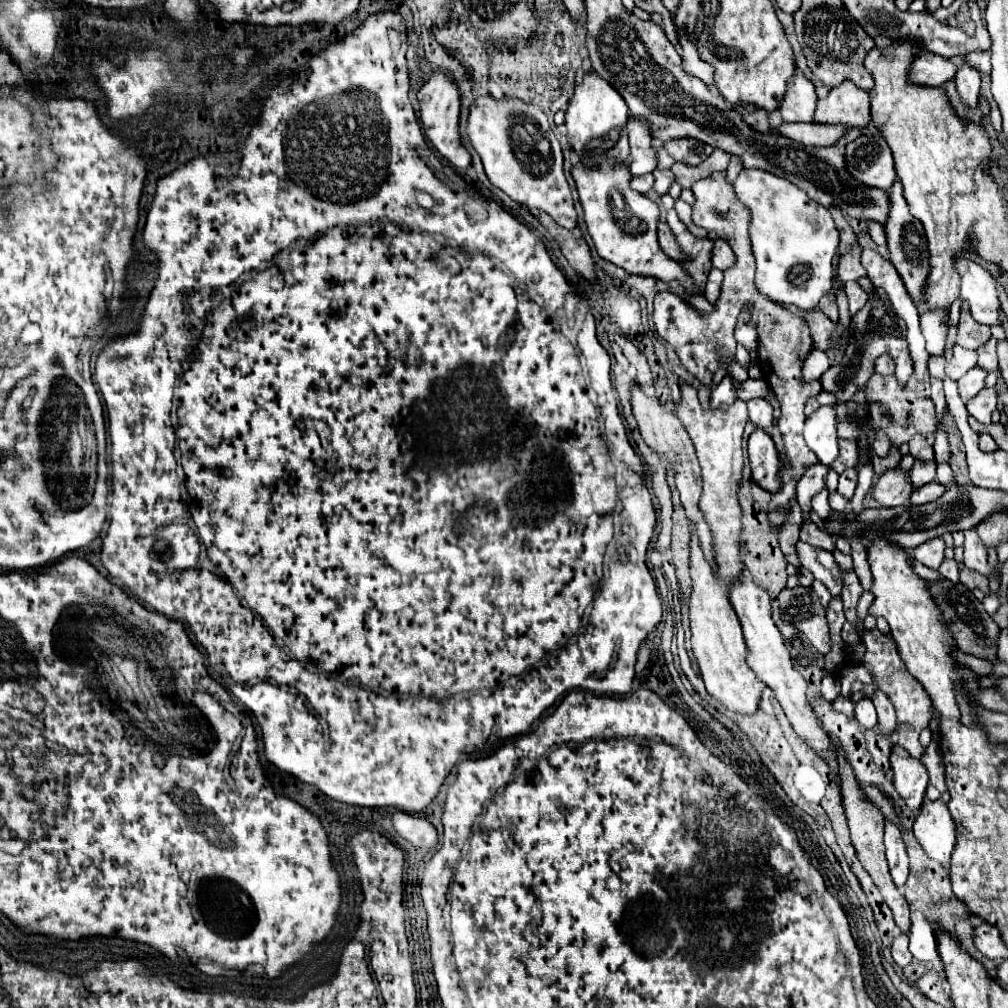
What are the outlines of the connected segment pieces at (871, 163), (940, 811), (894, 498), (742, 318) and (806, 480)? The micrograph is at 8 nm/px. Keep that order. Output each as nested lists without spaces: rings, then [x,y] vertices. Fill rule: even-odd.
[[[865,133],[847,145],[847,171],[867,187],[887,191],[895,181],[895,163],[879,133]]]
[[[941,799],[923,801],[919,815],[915,817],[913,833],[931,859],[939,859],[941,863],[949,861],[955,847],[955,823]]]
[[[889,469],[885,471],[877,483],[873,485],[873,497],[883,507],[897,507],[903,505],[913,493],[913,483],[909,479],[909,469]]]
[[[745,309],[745,311],[739,315],[739,319],[737,319],[735,339],[737,339],[737,343],[741,343],[741,345],[745,345],[749,351],[753,351],[753,349],[757,349],[757,329],[755,329],[755,325],[749,323],[749,321],[751,321],[751,315],[749,315],[749,311]]]
[[[817,463],[813,467],[807,467],[805,475],[799,479],[797,483],[797,501],[803,513],[804,520],[809,520],[811,513],[811,499],[813,495],[817,495],[819,491],[825,489],[825,479],[827,479],[829,467],[823,463]]]

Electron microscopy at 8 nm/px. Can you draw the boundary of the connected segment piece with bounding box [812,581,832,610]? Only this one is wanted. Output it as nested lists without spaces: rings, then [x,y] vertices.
[[[814,581],[812,584],[812,589],[815,591],[815,594],[819,597],[821,601],[821,605],[823,608],[827,610],[827,605],[829,601],[832,599],[832,595],[827,589],[827,587],[820,581]]]

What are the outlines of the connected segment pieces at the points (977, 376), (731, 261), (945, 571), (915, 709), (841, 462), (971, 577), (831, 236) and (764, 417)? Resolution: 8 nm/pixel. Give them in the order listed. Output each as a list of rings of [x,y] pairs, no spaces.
[[[973,367],[971,371],[967,371],[967,373],[957,381],[957,383],[959,383],[961,399],[963,399],[963,401],[973,399],[973,397],[985,387],[985,377],[987,377],[987,371],[983,371],[981,367]]]
[[[717,239],[715,251],[713,251],[713,267],[725,271],[725,269],[729,269],[733,265],[735,265],[735,253],[733,253],[733,249],[723,239]]]
[[[945,559],[943,561],[943,565],[939,567],[939,571],[941,571],[941,575],[943,577],[947,577],[949,581],[959,581],[959,569],[957,569],[957,563],[953,561],[953,559]]]
[[[879,629],[865,631],[863,643],[865,643],[867,651],[865,651],[865,657],[861,659],[861,665],[865,665],[871,671],[871,675],[873,675],[873,683],[867,685],[867,687],[863,687],[865,697],[871,697],[875,687],[881,687],[887,693],[887,697],[891,699],[891,703],[893,703],[893,707],[897,711],[897,743],[905,751],[909,751],[911,757],[919,759],[923,755],[923,751],[925,751],[919,745],[919,733],[925,727],[929,727],[929,721],[933,717],[933,713],[931,713],[931,699],[923,691],[923,687],[917,683],[917,679],[911,677],[909,671],[905,669],[905,663],[901,661],[899,651],[897,651],[897,643],[893,641],[891,635],[881,633]]]
[[[839,439],[839,459],[831,465],[835,473],[843,473],[845,469],[855,467],[857,463],[857,441],[855,439]]]
[[[963,569],[961,571],[961,583],[967,587],[967,589],[981,589],[984,594],[989,594],[993,589],[989,587],[989,581],[983,577],[983,575],[979,575],[977,571],[971,571],[971,569]]]
[[[743,169],[733,187],[737,197],[751,207],[751,227],[755,225],[755,229],[749,229],[749,235],[751,249],[757,261],[757,289],[775,303],[793,303],[805,311],[815,309],[819,299],[831,291],[831,259],[833,249],[837,251],[839,245],[839,231],[831,219],[829,209],[809,199],[805,191],[789,183],[787,179],[775,177],[761,169]]]
[[[753,399],[753,401],[749,401],[747,405],[749,405],[749,417],[751,417],[751,421],[755,423],[755,427],[759,427],[759,429],[769,429],[769,427],[773,425],[773,421],[775,421],[775,417],[773,417],[773,407],[771,407],[767,401],[763,401],[763,399]]]

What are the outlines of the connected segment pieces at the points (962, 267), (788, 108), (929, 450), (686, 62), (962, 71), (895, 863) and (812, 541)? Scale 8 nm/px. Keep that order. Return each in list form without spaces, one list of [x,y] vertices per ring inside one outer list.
[[[955,259],[955,265],[961,275],[959,297],[969,301],[973,319],[987,327],[1001,325],[999,321],[1001,301],[991,273],[983,265],[973,263],[969,259]]]
[[[795,75],[787,85],[787,95],[779,107],[785,121],[813,123],[817,105],[815,85],[805,75]]]
[[[913,435],[913,439],[909,441],[909,451],[913,453],[915,459],[921,459],[921,461],[933,461],[933,445],[927,437],[923,435]]]
[[[675,27],[677,31],[677,41],[679,41],[679,55],[683,59],[683,69],[693,75],[699,77],[709,89],[715,87],[715,67],[711,67],[707,61],[701,59],[697,47],[687,39],[687,31],[683,31],[683,27]]]
[[[963,63],[959,67],[959,71],[957,71],[955,83],[957,83],[957,91],[963,97],[965,105],[967,107],[975,107],[977,97],[979,97],[979,85],[981,85],[979,71],[975,67],[971,67],[969,63]]]
[[[885,821],[885,849],[891,877],[897,887],[903,887],[909,877],[909,857],[901,839],[901,831],[893,821]]]
[[[803,523],[803,527],[801,527],[801,541],[803,543],[809,543],[809,545],[813,545],[813,547],[821,547],[821,549],[827,549],[827,551],[835,551],[835,541],[833,541],[833,537],[827,533],[827,531],[823,531],[823,529],[819,529],[815,523]]]

